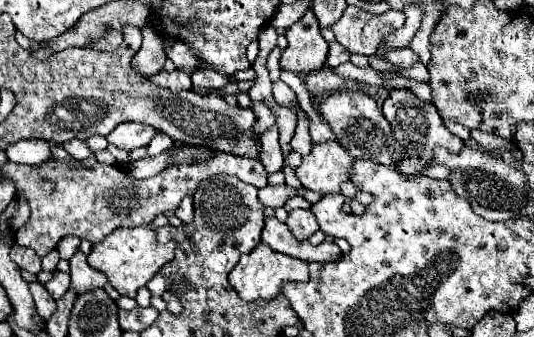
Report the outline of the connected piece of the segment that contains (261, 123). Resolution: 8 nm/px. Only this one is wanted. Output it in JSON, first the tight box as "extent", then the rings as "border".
{"extent":[252,103,276,135],"border":[[[252,103],[252,111],[256,113],[256,123],[254,123],[254,131],[258,135],[262,135],[270,125],[276,123],[274,115],[270,113],[270,109],[264,103]]]}

